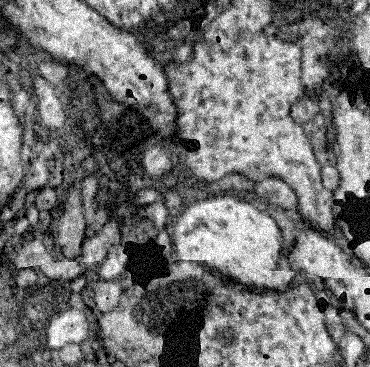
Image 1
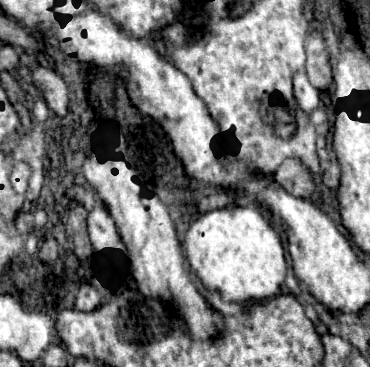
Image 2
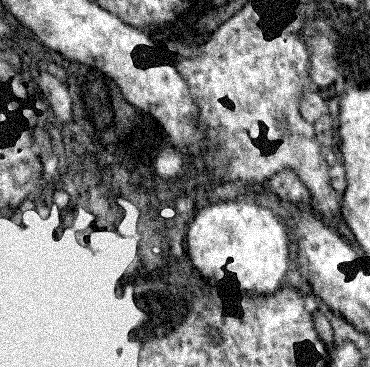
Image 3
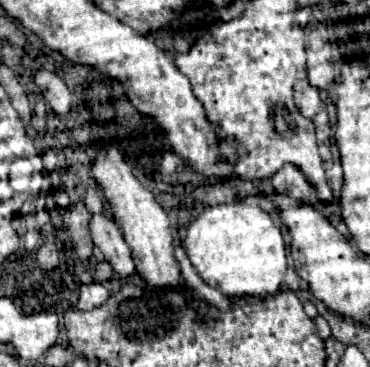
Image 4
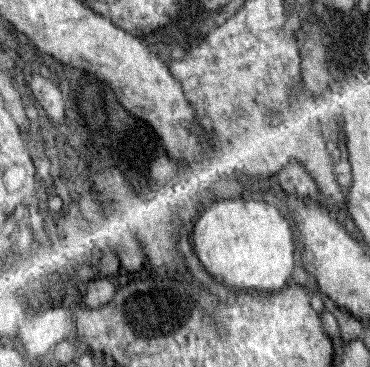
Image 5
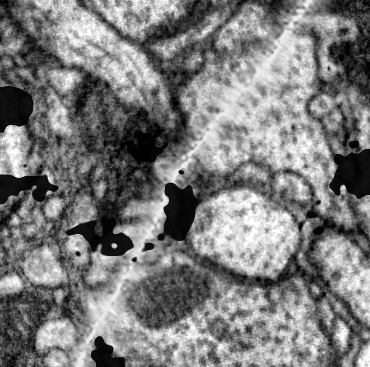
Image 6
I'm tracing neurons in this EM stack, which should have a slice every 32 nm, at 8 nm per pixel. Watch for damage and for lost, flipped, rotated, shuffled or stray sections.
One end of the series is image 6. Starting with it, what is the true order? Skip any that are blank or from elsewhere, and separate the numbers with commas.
6, 1, 3, 5, 4, 2

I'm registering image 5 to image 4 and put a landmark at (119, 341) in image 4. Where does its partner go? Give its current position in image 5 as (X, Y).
(126, 337)

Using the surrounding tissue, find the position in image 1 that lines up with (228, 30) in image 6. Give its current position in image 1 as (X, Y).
(220, 23)

